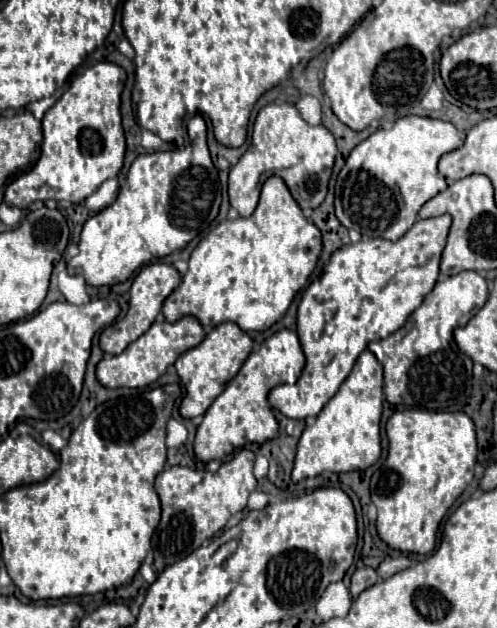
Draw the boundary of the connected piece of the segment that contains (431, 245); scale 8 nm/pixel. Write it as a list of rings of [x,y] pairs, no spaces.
[[[452,217],[418,219],[398,241],[366,239],[350,243],[332,253],[322,277],[314,279],[298,305],[298,337],[306,355],[306,367],[294,387],[280,385],[268,395],[274,409],[290,419],[316,417],[350,375],[356,359],[370,341],[396,333],[410,313],[418,309],[422,297],[430,293],[438,279],[440,255],[448,239]]]

